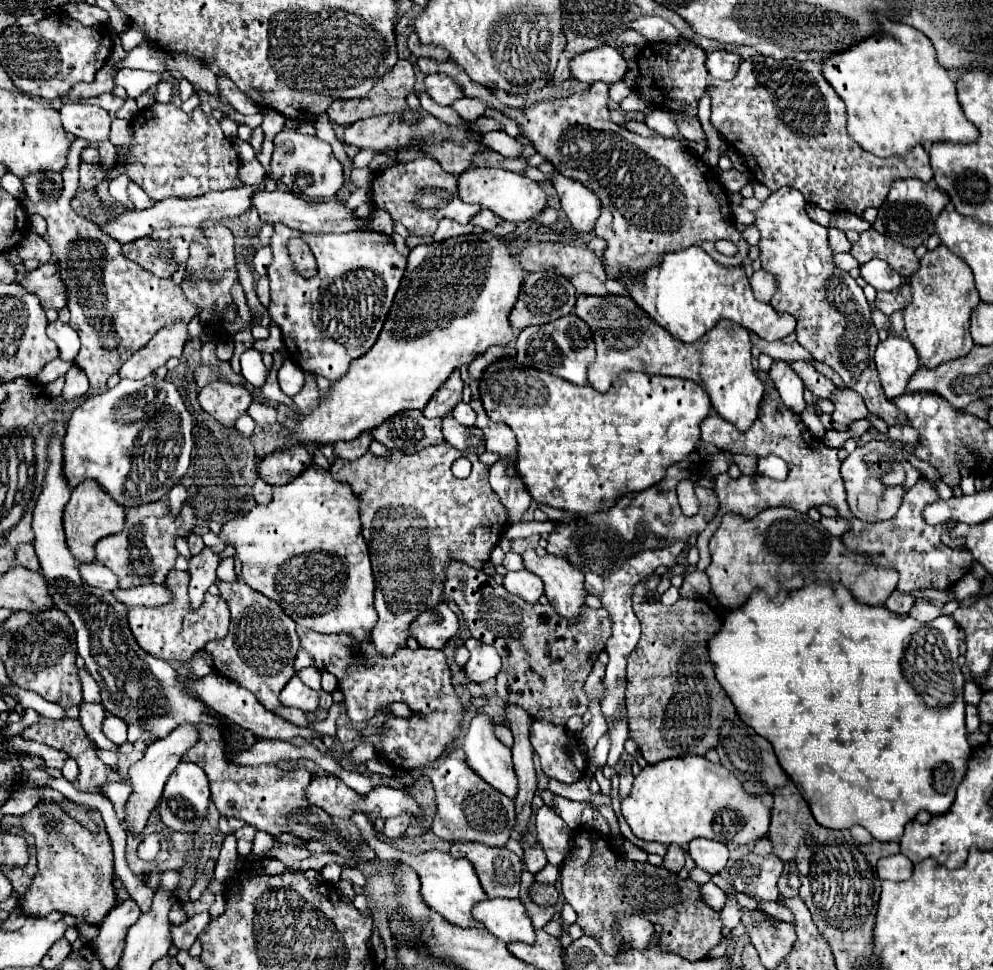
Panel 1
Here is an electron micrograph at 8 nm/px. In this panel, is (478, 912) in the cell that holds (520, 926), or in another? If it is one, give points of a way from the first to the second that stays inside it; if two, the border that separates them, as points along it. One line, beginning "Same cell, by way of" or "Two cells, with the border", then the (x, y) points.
Same cell, by way of (499, 915)

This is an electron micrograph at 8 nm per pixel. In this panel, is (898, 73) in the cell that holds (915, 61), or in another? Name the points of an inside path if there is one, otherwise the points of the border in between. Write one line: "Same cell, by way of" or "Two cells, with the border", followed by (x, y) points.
Same cell, by way of (905, 62)

